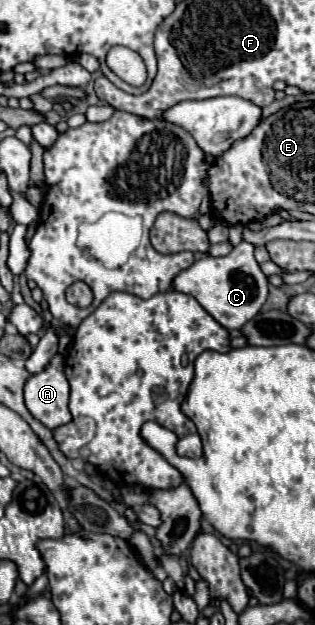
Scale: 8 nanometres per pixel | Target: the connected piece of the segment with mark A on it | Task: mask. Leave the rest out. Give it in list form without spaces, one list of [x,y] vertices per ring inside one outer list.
[[[56,354],[40,374],[30,374],[24,384],[24,400],[34,418],[56,428],[72,420],[68,410],[70,386],[64,376],[64,360]]]

